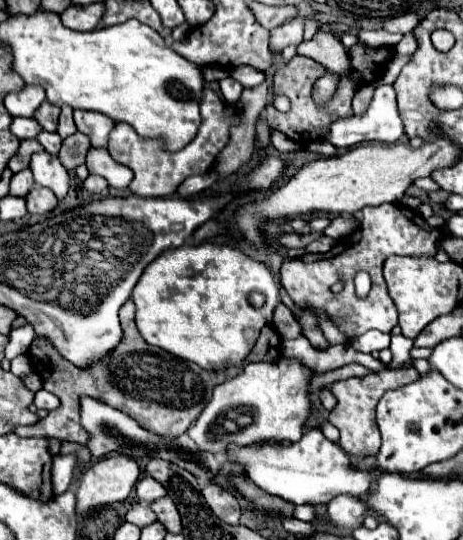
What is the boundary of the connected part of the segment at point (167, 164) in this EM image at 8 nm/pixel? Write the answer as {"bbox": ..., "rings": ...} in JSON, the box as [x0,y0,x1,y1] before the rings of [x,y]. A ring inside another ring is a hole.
{"bbox":[107,89,241,197],"rings":[[[203,89],[201,101],[201,127],[195,135],[195,139],[191,143],[187,143],[183,149],[179,151],[169,151],[165,149],[163,139],[143,139],[139,137],[131,125],[127,123],[117,123],[109,135],[109,147],[107,151],[111,153],[111,157],[117,163],[127,165],[133,173],[135,179],[131,181],[129,189],[139,195],[139,197],[169,197],[175,193],[175,189],[191,175],[203,175],[211,169],[215,157],[225,149],[225,145],[229,143],[229,133],[231,127],[239,125],[241,119],[237,113],[227,113],[227,107],[223,105],[221,97],[213,91],[213,89]]]}

